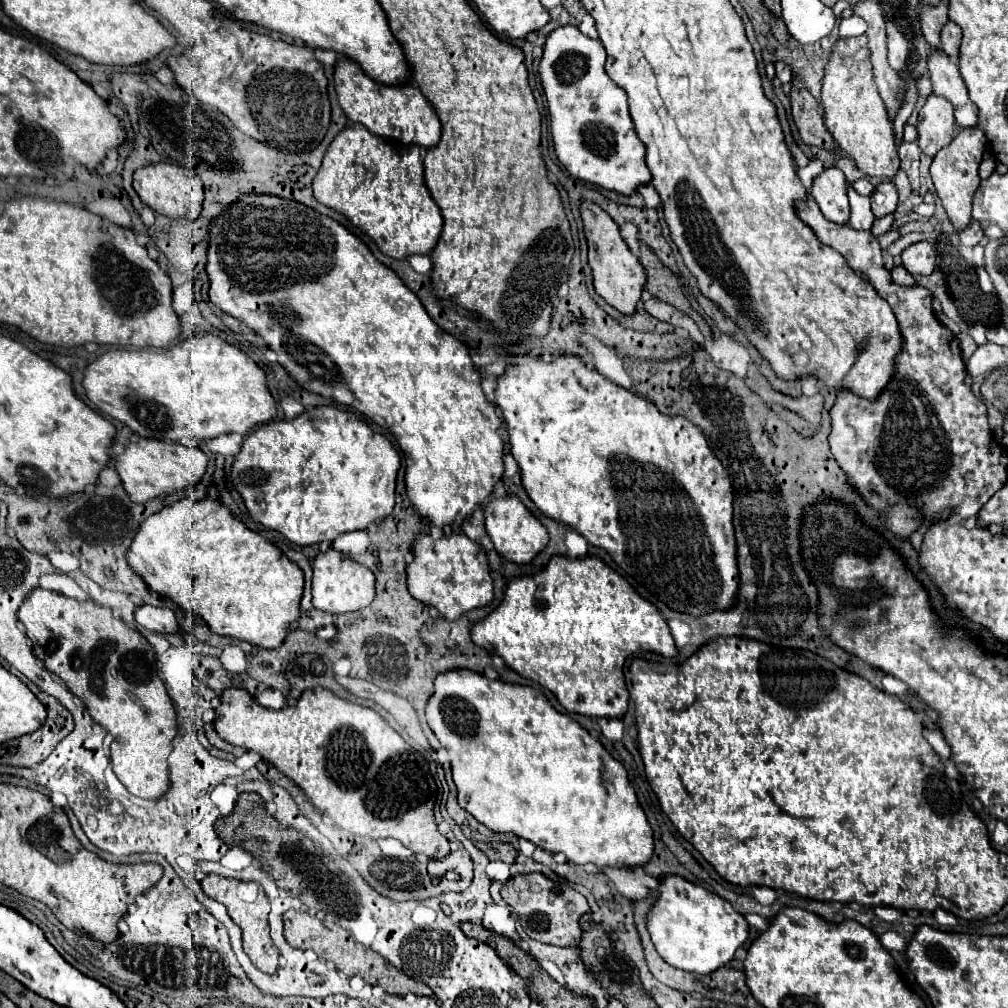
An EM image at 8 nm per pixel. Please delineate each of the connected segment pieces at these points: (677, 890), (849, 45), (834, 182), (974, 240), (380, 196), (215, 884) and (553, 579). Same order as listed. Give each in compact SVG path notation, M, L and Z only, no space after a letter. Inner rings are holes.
M666 876L660 882L660 898L648 914L648 932L658 954L670 966L694 974L710 974L728 964L736 948L748 940L748 930L746 918L730 902L680 876Z
M866 34L856 38L840 38L834 44L822 80L822 108L828 132L834 136L840 150L856 160L864 174L882 180L890 180L896 174L900 168L896 140L888 110L884 108L874 82Z
M834 166L824 168L824 172L814 178L810 188L810 194L818 202L822 214L836 224L848 222L848 216L850 216L846 192L848 192L846 176L844 172L840 172L840 168L834 168Z
M972 222L966 230L962 230L960 234L960 244L964 244L964 246L976 246L976 244L980 244L982 240L984 240L984 232L982 232L982 228L980 228L980 224L978 222Z
M360 124L346 126L330 144L324 162L314 178L312 192L316 200L342 216L346 216L356 228L360 228L366 236L370 236L382 254L404 260L414 254L430 254L436 246L442 232L442 214L436 202L432 200L426 184L424 184L424 166L420 158L420 146L396 146L380 136L370 134Z
M208 874L202 880L202 890L206 896L222 902L230 914L230 918L240 926L242 930L242 942L244 942L244 952L250 956L252 964L256 968L260 968L266 974L274 974L278 968L278 948L274 946L274 942L270 940L268 934L268 912L270 912L270 902L264 894L264 890L254 884L254 882L240 882L234 878L224 878L224 876L216 876L216 874Z
M554 556L542 572L512 580L502 604L472 628L472 640L490 654L500 656L522 678L548 688L568 712L594 718L622 718L626 714L630 694L624 682L624 662L628 656L636 652L656 652L666 658L678 656L670 628L656 606L636 594L618 572L596 556Z

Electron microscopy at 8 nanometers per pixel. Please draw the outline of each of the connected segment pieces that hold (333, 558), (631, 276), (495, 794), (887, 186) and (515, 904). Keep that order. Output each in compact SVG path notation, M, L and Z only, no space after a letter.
M328 550L316 556L314 560L314 580L312 580L312 604L328 614L346 614L346 612L356 612L360 608L370 606L370 602L376 596L376 580L374 574L354 562L350 556L338 552L338 550Z
M586 200L582 204L582 220L584 220L584 234L588 240L588 262L590 262L590 268L594 274L596 294L602 296L618 312L634 314L636 304L638 304L644 284L646 284L646 272L644 272L642 264L630 252L626 242L622 240L618 224L600 206Z
M450 670L450 672L444 672L436 678L436 692L432 694L432 698L428 702L426 718L428 718L428 724L430 724L432 732L440 740L440 744L450 752L452 776L454 776L454 784L458 788L460 806L466 812L470 812L480 824L490 828L492 832L516 834L520 838L530 840L532 844L536 844L542 850L562 852L568 862L574 862L578 866L592 862L598 868L634 868L634 866L644 866L652 858L652 854L654 854L654 834L652 834L652 828L646 820L646 814L644 814L642 806L638 804L636 792L628 782L626 768L618 760L614 760L604 750L604 746L596 738L592 738L576 720L572 720L566 714L556 712L540 690L530 688L530 686L506 684L502 680L488 680L486 676L482 676L478 672L472 672L472 670Z
M880 182L880 184L876 184L870 200L872 200L872 214L876 218L894 214L896 206L898 206L896 186L892 182Z
M528 874L510 878L502 888L502 898L516 910L524 932L538 942L554 946L578 946L582 930L580 916L588 912L586 898L566 884L558 884L542 874Z

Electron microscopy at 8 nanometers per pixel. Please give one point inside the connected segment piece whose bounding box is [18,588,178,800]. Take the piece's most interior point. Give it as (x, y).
(112, 668)

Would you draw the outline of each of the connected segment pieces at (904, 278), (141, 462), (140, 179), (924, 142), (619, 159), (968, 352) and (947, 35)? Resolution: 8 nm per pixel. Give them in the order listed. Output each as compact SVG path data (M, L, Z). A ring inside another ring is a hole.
M894 266L894 268L892 268L892 278L894 278L894 282L900 284L900 286L914 286L914 284L916 284L914 276L912 276L904 266Z
M140 438L126 446L126 452L116 458L116 470L124 482L132 502L148 502L160 496L168 496L178 490L196 488L208 468L208 456L200 448L186 448L180 442L162 442L152 438Z
M162 162L162 164L150 164L134 172L134 190L138 192L140 200L150 206L154 212L176 218L176 220L196 220L202 212L202 202L204 202L204 186L198 174L194 174L188 168Z
M930 94L926 98L926 104L920 108L916 128L920 150L928 156L936 156L936 152L948 146L952 138L958 134L952 104L942 96Z
M562 26L548 34L544 56L540 62L540 78L548 98L554 150L564 168L578 180L596 184L610 192L630 196L638 188L650 184L652 176L644 162L644 142L638 138L632 118L628 114L626 92L608 78L608 74L604 72L604 62L606 50L600 40L588 38L578 30L578 26Z
M965 332L960 334L960 348L962 348L962 354L964 354L964 360L968 362L968 358L974 353L978 345L974 340Z
M948 20L948 22L942 26L942 50L944 50L950 58L956 58L956 56L958 56L960 40L962 40L960 26L954 24L952 20Z

